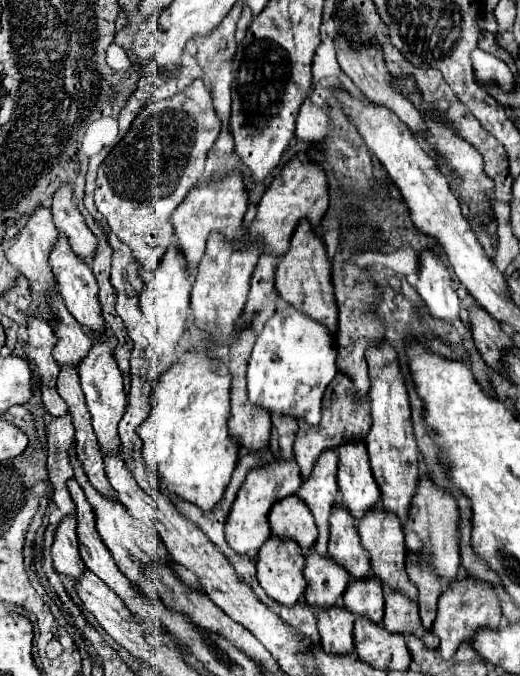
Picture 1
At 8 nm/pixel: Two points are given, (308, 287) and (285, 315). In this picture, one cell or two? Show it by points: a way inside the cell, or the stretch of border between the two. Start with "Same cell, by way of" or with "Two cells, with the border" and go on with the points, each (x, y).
Two cells, with the border (284, 303), (295, 306), (298, 310), (314, 318), (314, 320), (325, 324), (325, 327), (328, 327), (330, 332), (334, 334)

